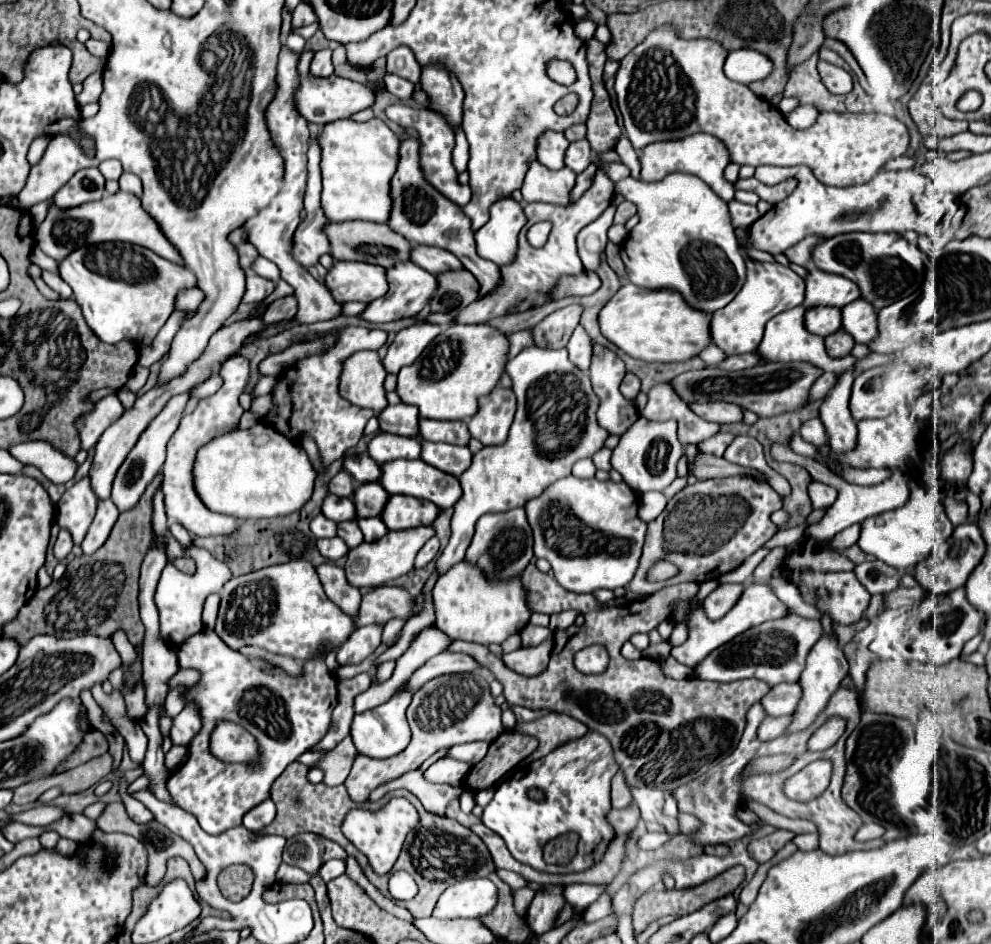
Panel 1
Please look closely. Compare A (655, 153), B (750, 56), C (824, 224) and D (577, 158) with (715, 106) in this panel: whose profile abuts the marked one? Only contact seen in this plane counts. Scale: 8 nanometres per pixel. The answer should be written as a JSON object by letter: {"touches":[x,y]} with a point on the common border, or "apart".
{"A":{"touches":[693,134]},"B":{"touches":[727,76]},"C":{"touches":[815,175]},"D":"apart"}

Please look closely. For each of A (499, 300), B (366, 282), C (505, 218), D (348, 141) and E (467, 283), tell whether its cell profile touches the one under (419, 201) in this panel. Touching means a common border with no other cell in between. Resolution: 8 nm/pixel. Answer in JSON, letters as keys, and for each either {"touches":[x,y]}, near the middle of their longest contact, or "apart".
{"A":{"touches":[497,287]},"B":"apart","C":{"touches":[481,256]},"D":{"touches":[390,182]},"E":{"touches":[475,278]}}

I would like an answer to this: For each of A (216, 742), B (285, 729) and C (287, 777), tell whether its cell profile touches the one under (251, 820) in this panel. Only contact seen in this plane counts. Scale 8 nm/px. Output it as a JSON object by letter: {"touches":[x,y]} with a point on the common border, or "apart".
{"A":"apart","B":{"touches":[251,808]},"C":{"touches":[273,817]}}

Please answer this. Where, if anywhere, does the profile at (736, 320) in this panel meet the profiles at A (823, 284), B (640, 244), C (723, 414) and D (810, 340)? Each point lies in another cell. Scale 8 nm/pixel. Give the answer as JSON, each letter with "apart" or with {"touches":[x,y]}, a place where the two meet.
{"A":{"touches":[804,291]},"B":{"touches":[738,292]},"C":"apart","D":{"touches":[769,321]}}

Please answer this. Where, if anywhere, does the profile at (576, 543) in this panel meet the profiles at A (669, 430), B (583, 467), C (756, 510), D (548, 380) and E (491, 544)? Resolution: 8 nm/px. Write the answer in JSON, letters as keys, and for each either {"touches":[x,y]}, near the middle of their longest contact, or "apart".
{"A":{"touches":[631,488]},"B":{"touches":[581,477]},"C":{"touches":[639,557]},"D":{"touches":[545,489]},"E":{"touches":[531,531]}}

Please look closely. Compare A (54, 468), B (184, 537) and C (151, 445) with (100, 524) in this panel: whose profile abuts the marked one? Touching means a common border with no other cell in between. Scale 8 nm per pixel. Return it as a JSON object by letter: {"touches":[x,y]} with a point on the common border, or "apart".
{"A":"apart","B":"apart","C":{"touches":[115,504]}}

